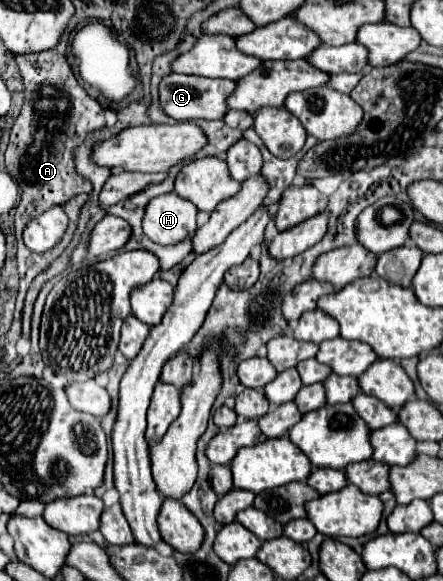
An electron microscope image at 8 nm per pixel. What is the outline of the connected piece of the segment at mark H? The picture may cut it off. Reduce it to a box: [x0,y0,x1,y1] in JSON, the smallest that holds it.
[144,192,196,244]

